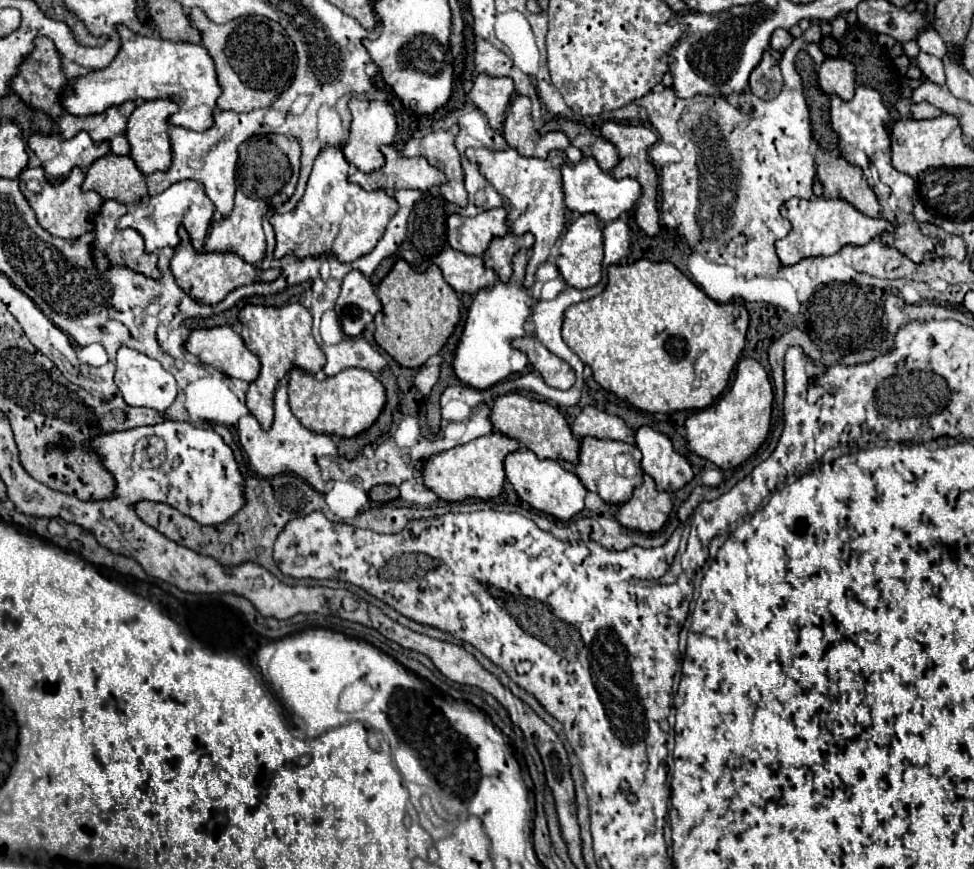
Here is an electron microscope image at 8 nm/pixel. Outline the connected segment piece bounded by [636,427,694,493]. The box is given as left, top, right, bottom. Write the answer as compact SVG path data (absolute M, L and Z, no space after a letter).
M650 427L636 431L636 447L642 451L642 471L648 473L660 491L678 491L692 481L688 461L674 451L670 439Z

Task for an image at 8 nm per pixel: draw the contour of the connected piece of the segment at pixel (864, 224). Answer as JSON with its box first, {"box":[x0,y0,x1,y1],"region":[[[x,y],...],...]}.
{"box":[776,199,892,265],"region":[[[790,199],[780,209],[784,217],[790,219],[792,231],[776,241],[776,253],[782,261],[782,265],[794,265],[804,257],[818,257],[818,255],[834,255],[844,245],[866,245],[876,235],[882,235],[884,231],[892,231],[892,223],[886,219],[874,219],[864,213],[860,213],[854,205],[850,205],[844,199]]]}

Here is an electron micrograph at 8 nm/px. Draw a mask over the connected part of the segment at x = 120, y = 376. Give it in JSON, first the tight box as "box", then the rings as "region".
{"box":[116,347,176,413],"region":[[[120,347],[116,357],[116,385],[124,395],[124,401],[128,405],[144,405],[152,407],[158,413],[164,413],[174,397],[176,397],[176,379],[172,373],[168,373],[156,359],[132,349],[132,347]]]}

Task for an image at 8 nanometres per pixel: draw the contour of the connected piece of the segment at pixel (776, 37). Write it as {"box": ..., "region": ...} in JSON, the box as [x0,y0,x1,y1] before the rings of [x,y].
{"box":[770,29,792,51],"region":[[[776,29],[770,39],[770,49],[774,51],[784,51],[792,43],[792,35],[786,29]]]}

